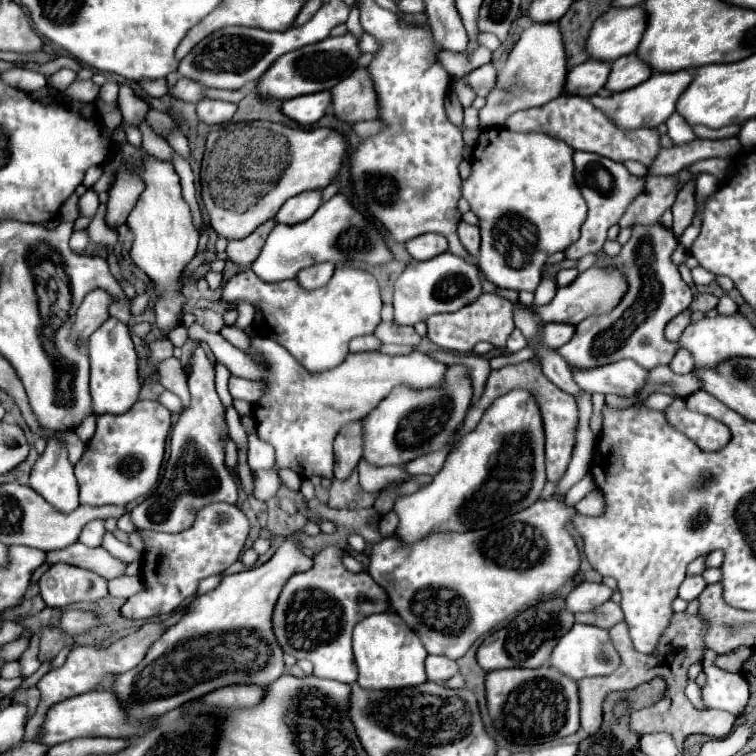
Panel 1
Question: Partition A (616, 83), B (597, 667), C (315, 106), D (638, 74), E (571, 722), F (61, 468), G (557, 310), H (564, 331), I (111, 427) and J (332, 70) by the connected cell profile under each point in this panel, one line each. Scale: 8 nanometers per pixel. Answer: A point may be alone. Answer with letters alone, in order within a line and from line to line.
A D
B
C
E
F
G
H
I
J

